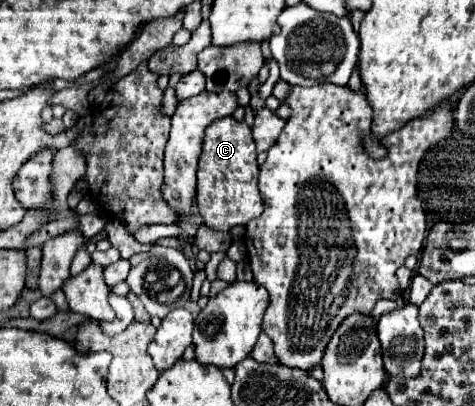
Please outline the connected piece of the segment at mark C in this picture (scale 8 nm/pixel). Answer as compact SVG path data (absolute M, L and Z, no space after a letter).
M232 116L220 118L206 128L204 146L198 164L198 190L196 200L204 224L212 230L230 230L236 224L248 224L252 218L262 214L264 202L258 190L258 164L256 144L252 130L246 122L238 122Z

